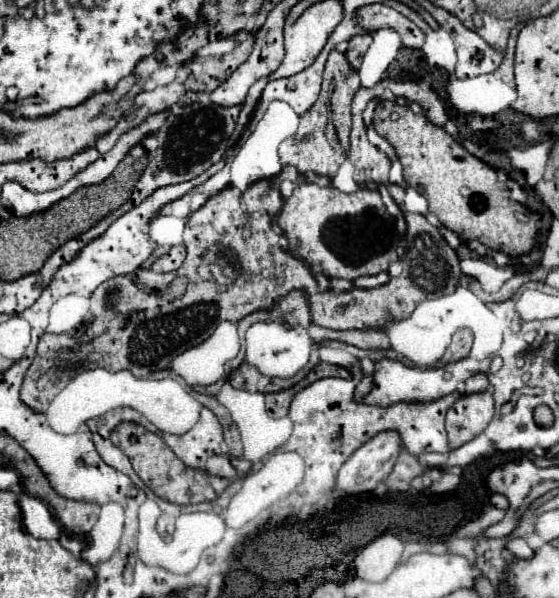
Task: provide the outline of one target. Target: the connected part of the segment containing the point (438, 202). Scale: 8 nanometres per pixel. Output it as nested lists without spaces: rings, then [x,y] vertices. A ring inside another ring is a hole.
[[[383,100],[375,108],[373,126],[375,126],[377,134],[383,136],[395,148],[395,154],[397,154],[399,162],[403,164],[405,182],[409,186],[417,188],[427,198],[429,212],[435,214],[445,228],[449,228],[455,234],[459,234],[459,238],[463,242],[481,240],[487,248],[505,252],[507,256],[521,256],[521,254],[531,252],[531,248],[535,246],[535,238],[537,238],[537,222],[539,222],[539,218],[531,210],[527,210],[525,206],[521,206],[519,202],[513,202],[509,198],[509,190],[497,180],[497,174],[495,174],[495,170],[491,166],[487,166],[485,162],[477,160],[475,156],[471,156],[443,128],[431,124],[425,118],[425,114],[415,114],[411,108],[399,106],[397,102]]]

